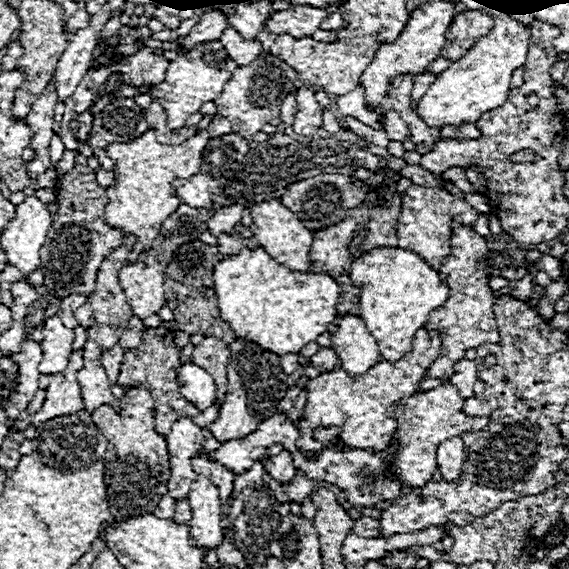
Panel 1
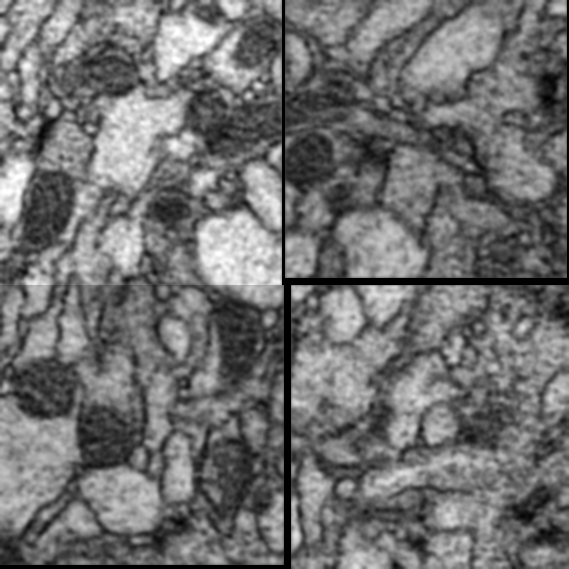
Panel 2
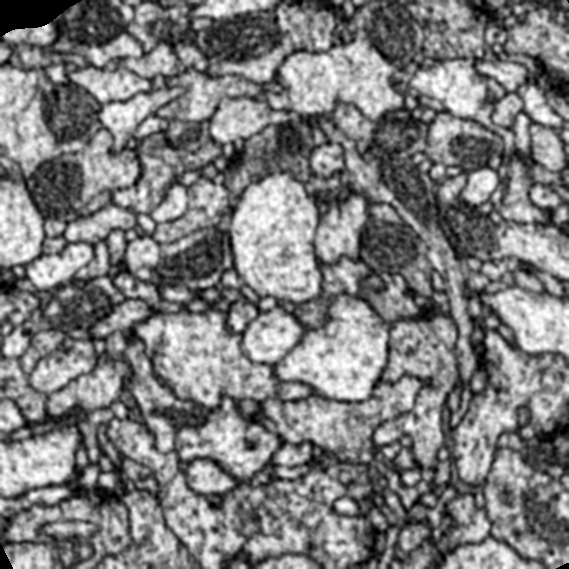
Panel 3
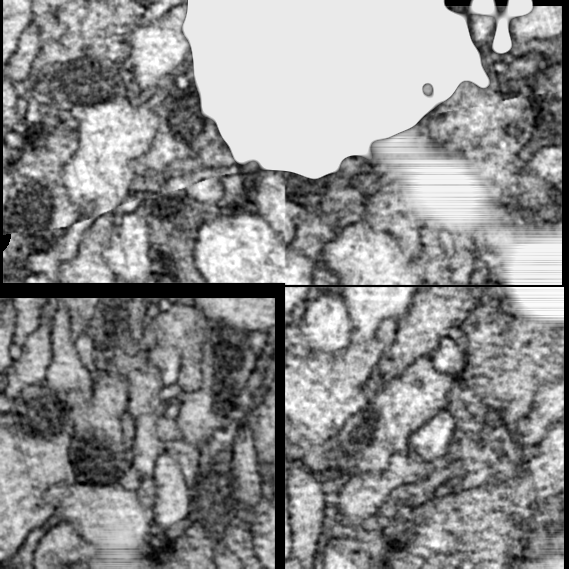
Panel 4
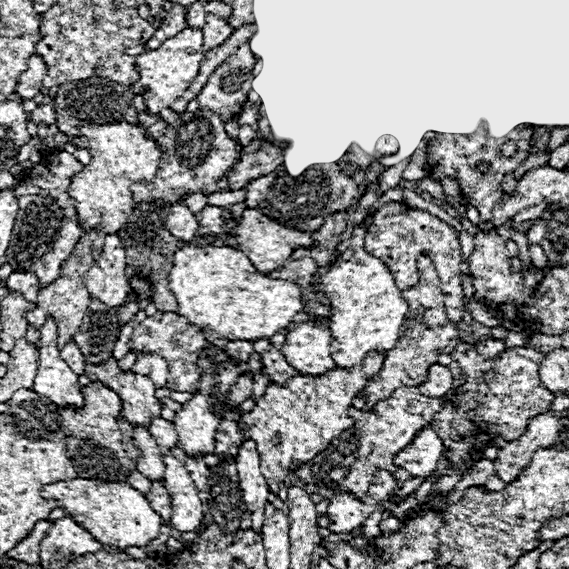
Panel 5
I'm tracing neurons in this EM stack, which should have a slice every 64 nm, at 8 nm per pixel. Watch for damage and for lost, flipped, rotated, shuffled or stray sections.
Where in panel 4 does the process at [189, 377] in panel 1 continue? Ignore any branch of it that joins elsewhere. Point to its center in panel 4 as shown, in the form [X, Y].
[164, 359]

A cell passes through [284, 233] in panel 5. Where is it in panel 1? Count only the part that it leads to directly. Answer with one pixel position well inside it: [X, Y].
[280, 232]

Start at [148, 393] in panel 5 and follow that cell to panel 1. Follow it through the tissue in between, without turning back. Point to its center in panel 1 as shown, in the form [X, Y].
[155, 366]

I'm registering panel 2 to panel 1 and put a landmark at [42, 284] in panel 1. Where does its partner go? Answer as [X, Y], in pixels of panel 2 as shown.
[25, 230]

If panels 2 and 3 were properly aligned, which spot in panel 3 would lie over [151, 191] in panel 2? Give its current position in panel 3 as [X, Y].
[302, 120]

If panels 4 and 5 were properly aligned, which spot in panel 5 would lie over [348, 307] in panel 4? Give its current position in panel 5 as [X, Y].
[336, 330]

